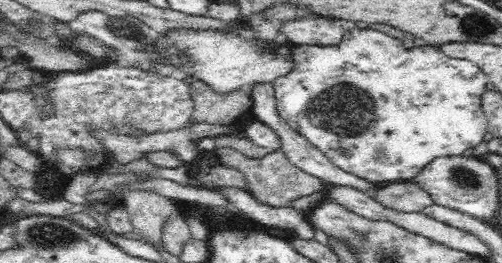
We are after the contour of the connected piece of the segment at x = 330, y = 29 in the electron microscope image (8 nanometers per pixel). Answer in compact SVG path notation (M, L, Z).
M327 17L313 18L313 20L287 20L281 22L277 28L279 34L287 38L287 42L293 44L335 44L343 32L355 28L355 22L351 20L329 20Z

